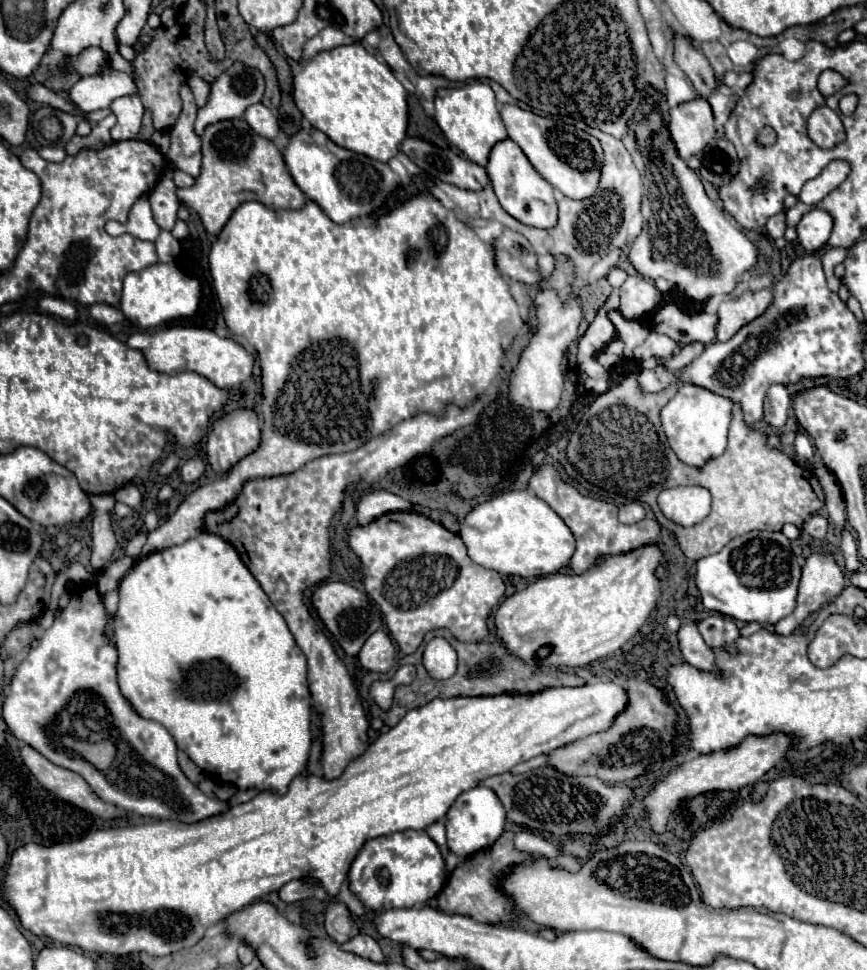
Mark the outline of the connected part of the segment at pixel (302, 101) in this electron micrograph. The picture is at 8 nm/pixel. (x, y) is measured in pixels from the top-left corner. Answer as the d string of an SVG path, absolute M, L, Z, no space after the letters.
M359 42L335 46L305 62L301 72L293 78L293 100L311 126L325 132L337 146L365 154L379 162L387 162L399 152L399 144L407 132L407 94L403 84L393 76L391 68L383 60L367 52L367 48Z

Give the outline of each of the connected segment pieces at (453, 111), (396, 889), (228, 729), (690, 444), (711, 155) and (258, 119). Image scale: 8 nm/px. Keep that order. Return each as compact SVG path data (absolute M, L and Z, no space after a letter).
M479 80L459 88L439 88L435 94L435 122L451 144L455 144L471 162L481 166L487 164L487 156L493 144L507 138L505 124L497 110L495 94L489 84Z
M405 830L367 840L353 860L347 880L349 890L373 912L389 908L411 908L433 898L445 882L445 862L437 844L425 830Z
M201 532L197 538L189 538L183 544L153 552L147 558L137 560L135 566L129 570L129 574L123 576L123 580L119 582L119 610L113 618L113 630L115 630L115 648L119 652L117 684L121 688L121 694L137 710L137 714L163 724L177 742L177 748L183 750L205 774L215 776L217 780L223 782L231 782L239 790L253 788L261 792L269 790L271 794L287 792L289 782L305 770L313 740L311 730L313 710L311 710L311 692L307 684L307 662L305 656L301 654L301 648L293 640L285 620L269 602L265 590L261 590L261 584L253 578L253 574L249 574L249 568L241 562L237 550L233 550L233 546L225 542L225 538L213 532Z
M689 384L681 386L679 392L661 410L661 426L677 458L689 466L701 468L711 458L721 456L727 446L731 408L733 408L733 402L729 398L723 398L699 386L689 386Z
M715 138L713 142L709 142L699 154L699 160L701 178L711 182L715 188L727 184L739 170L737 152L727 138Z
M253 104L245 110L243 118L249 122L249 126L261 134L263 138L273 138L279 130L279 124L277 124L277 118L271 114L269 108L265 108L263 104Z

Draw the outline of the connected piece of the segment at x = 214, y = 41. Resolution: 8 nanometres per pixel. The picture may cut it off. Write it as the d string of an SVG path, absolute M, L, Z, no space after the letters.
M213 6L207 8L207 18L205 18L205 44L207 44L207 50L211 54L211 60L215 60L215 62L225 60L225 46L223 46L223 40L219 36L219 30L217 30L215 8Z

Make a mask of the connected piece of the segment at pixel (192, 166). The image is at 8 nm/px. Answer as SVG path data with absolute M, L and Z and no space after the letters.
M187 84L181 86L179 94L183 100L183 110L177 124L171 128L171 148L165 156L173 168L197 178L201 174L201 138L193 132L197 106Z

